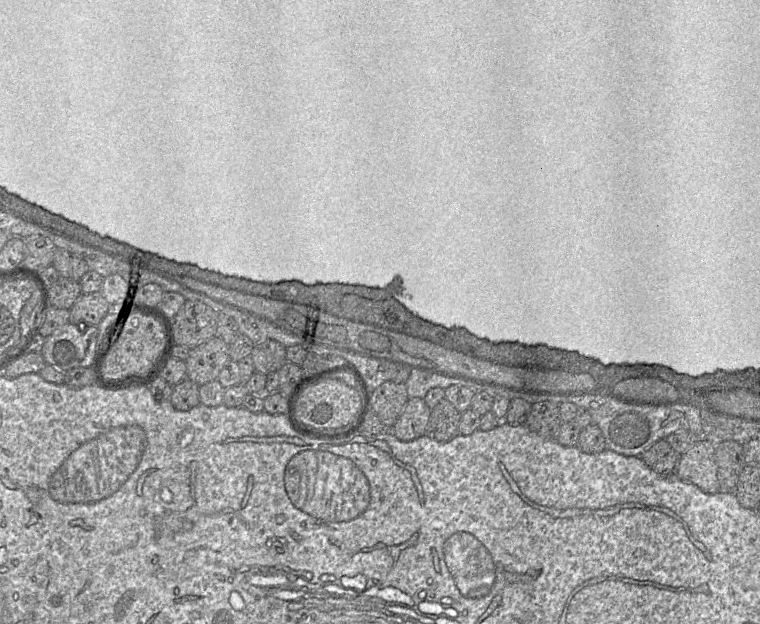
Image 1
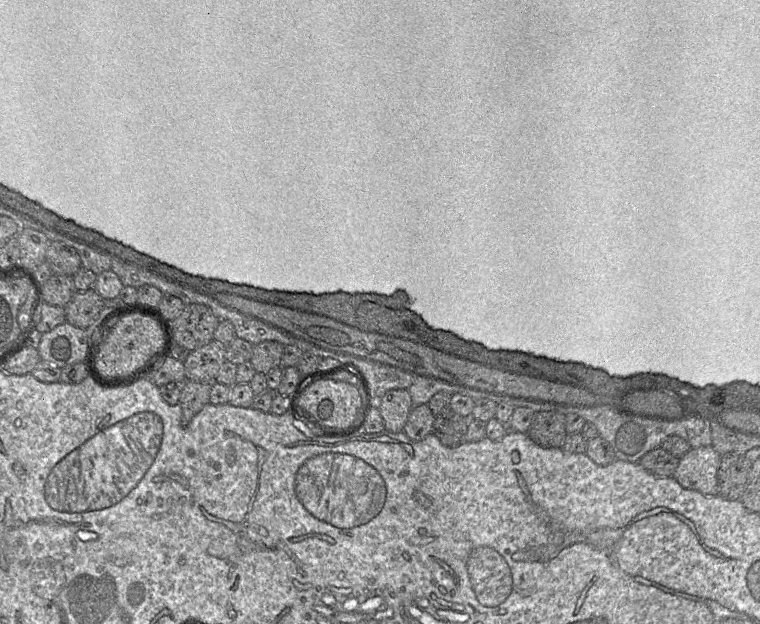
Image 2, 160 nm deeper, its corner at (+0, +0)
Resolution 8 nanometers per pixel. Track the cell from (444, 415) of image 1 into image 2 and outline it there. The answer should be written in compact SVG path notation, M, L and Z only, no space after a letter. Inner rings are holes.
M451 410L436 414L434 417L434 435L442 445L457 447L466 443L467 418Z

